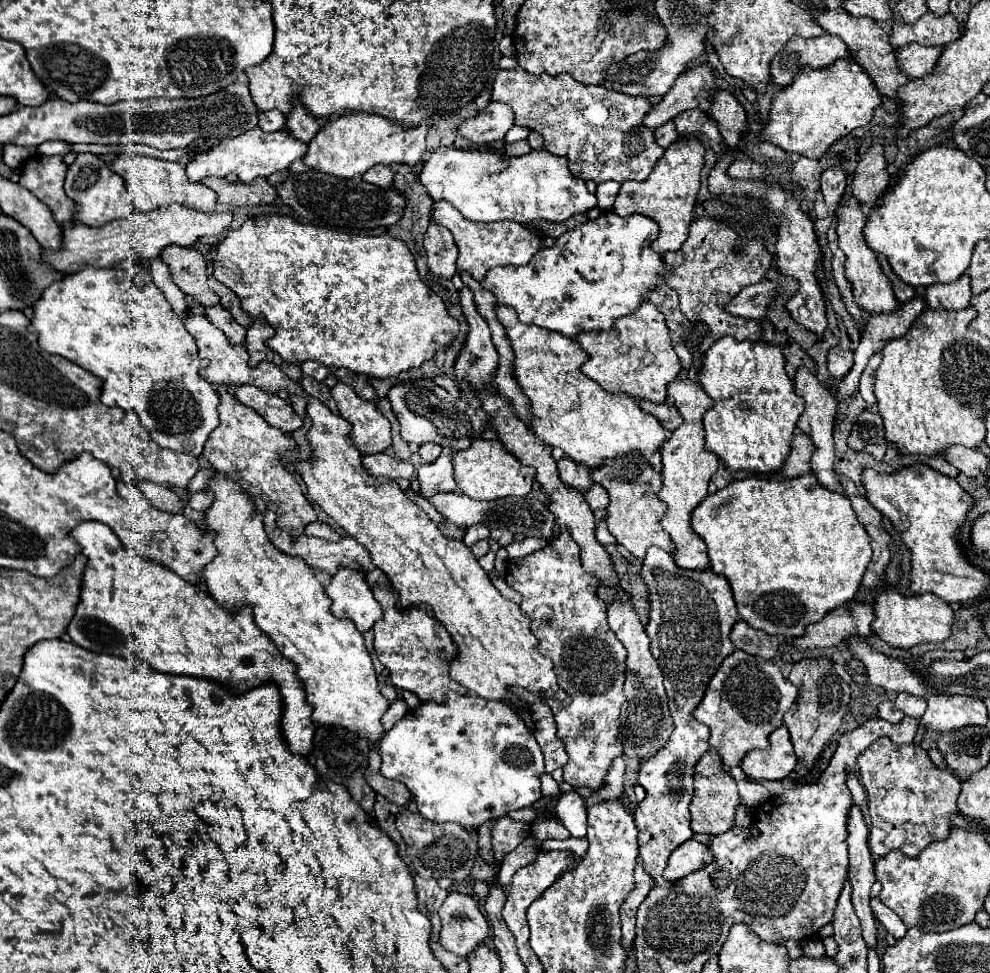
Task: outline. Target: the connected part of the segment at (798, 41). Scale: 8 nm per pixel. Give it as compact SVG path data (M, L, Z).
M823 34L817 38L791 38L787 46L771 60L771 80L785 88L793 82L795 74L803 66L825 68L837 58L847 58L849 48L841 38L831 34Z

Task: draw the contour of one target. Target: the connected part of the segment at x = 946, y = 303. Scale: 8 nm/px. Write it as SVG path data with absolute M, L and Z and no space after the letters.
M965 272L957 282L949 284L935 284L929 286L925 292L925 300L929 308L945 308L945 310L959 310L971 304L971 276Z

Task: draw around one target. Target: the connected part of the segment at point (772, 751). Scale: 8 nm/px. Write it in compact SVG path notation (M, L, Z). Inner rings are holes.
M783 724L771 732L767 748L751 750L741 760L743 772L759 780L781 780L781 774L791 774L795 764L797 758L791 746L789 730Z

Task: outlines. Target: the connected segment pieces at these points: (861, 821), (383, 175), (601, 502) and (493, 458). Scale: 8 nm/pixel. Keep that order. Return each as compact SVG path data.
M853 802L851 812L847 816L847 846L849 846L849 880L853 884L853 906L857 912L857 918L861 920L863 928L863 940L867 946L875 946L875 922L869 906L869 892L875 882L873 874L873 858L867 846L867 824L861 808Z
M373 166L363 174L363 180L381 188L391 188L393 184L393 170L389 166Z
M593 484L589 490L585 490L583 492L583 498L591 506L591 510L605 510L607 508L607 502L609 502L607 492L599 484Z
M477 438L469 448L455 452L453 456L453 472L455 482L473 500L497 500L503 496L525 496L531 492L535 470L523 466L513 454L505 452L505 448L497 440Z

